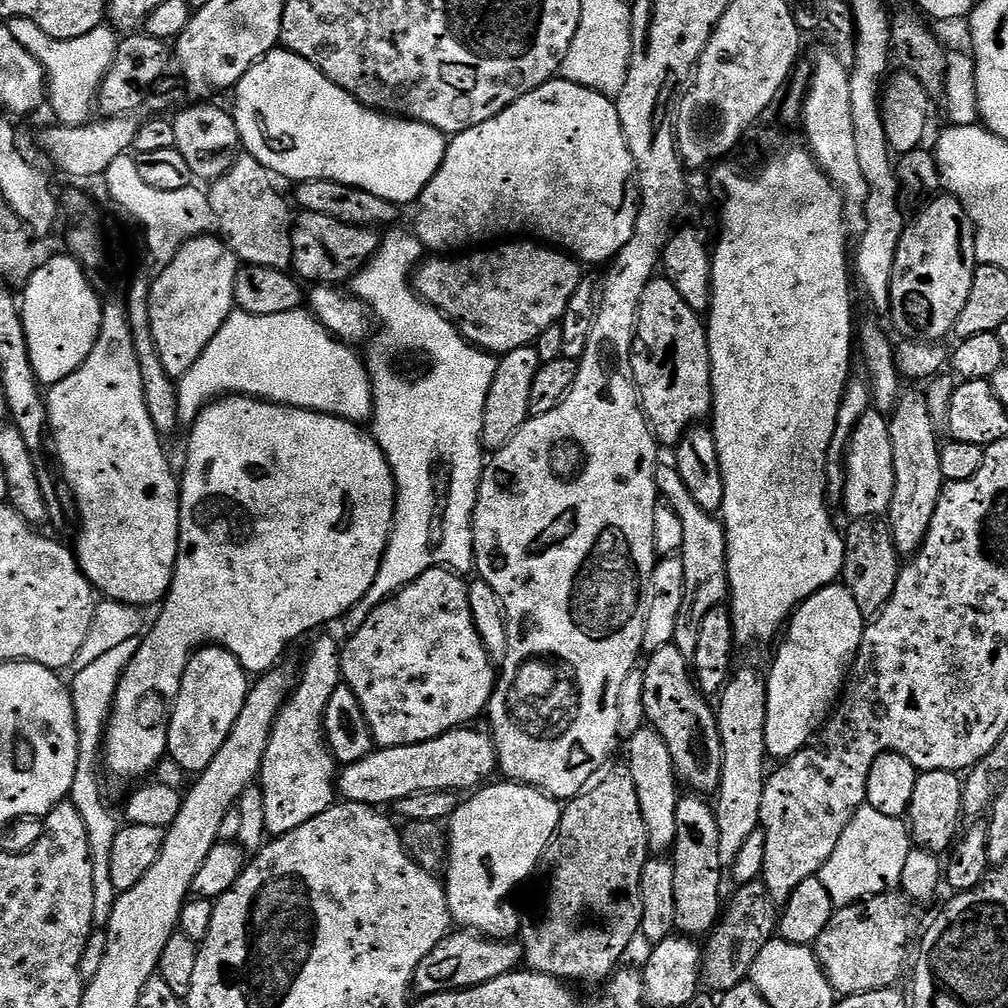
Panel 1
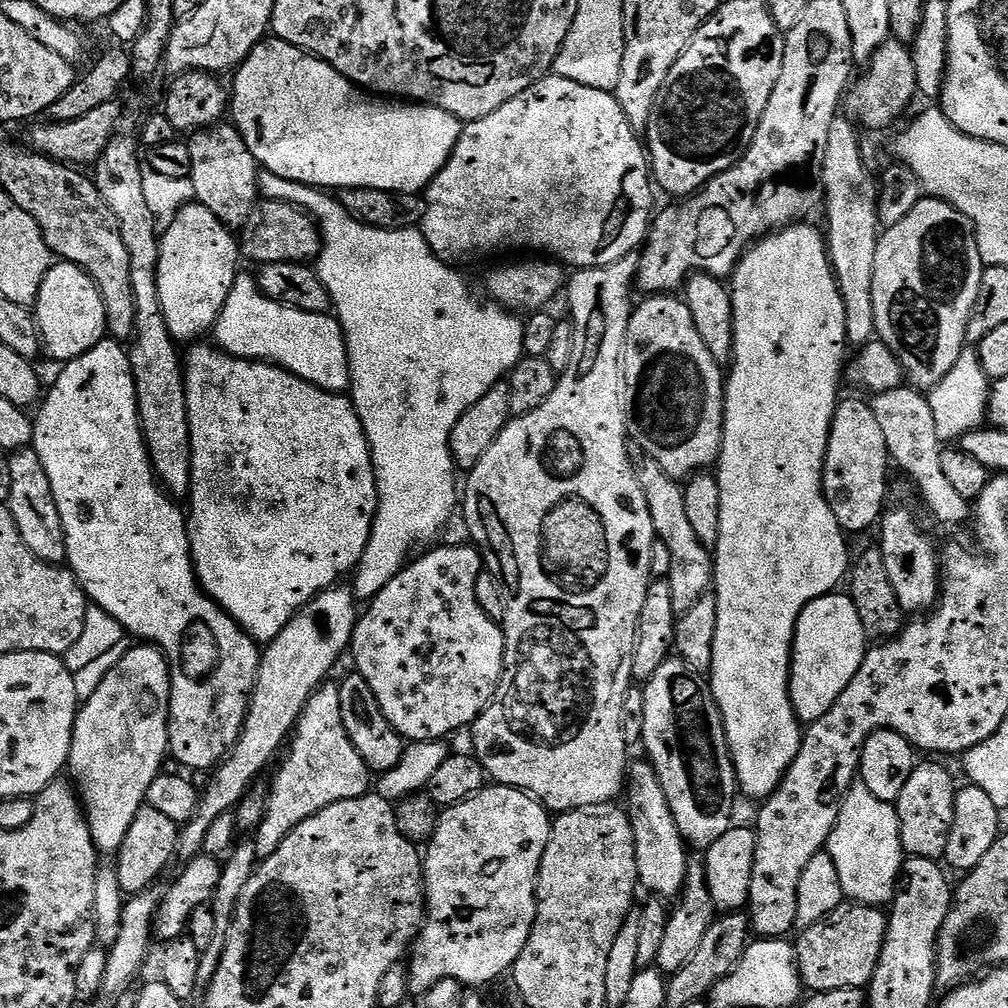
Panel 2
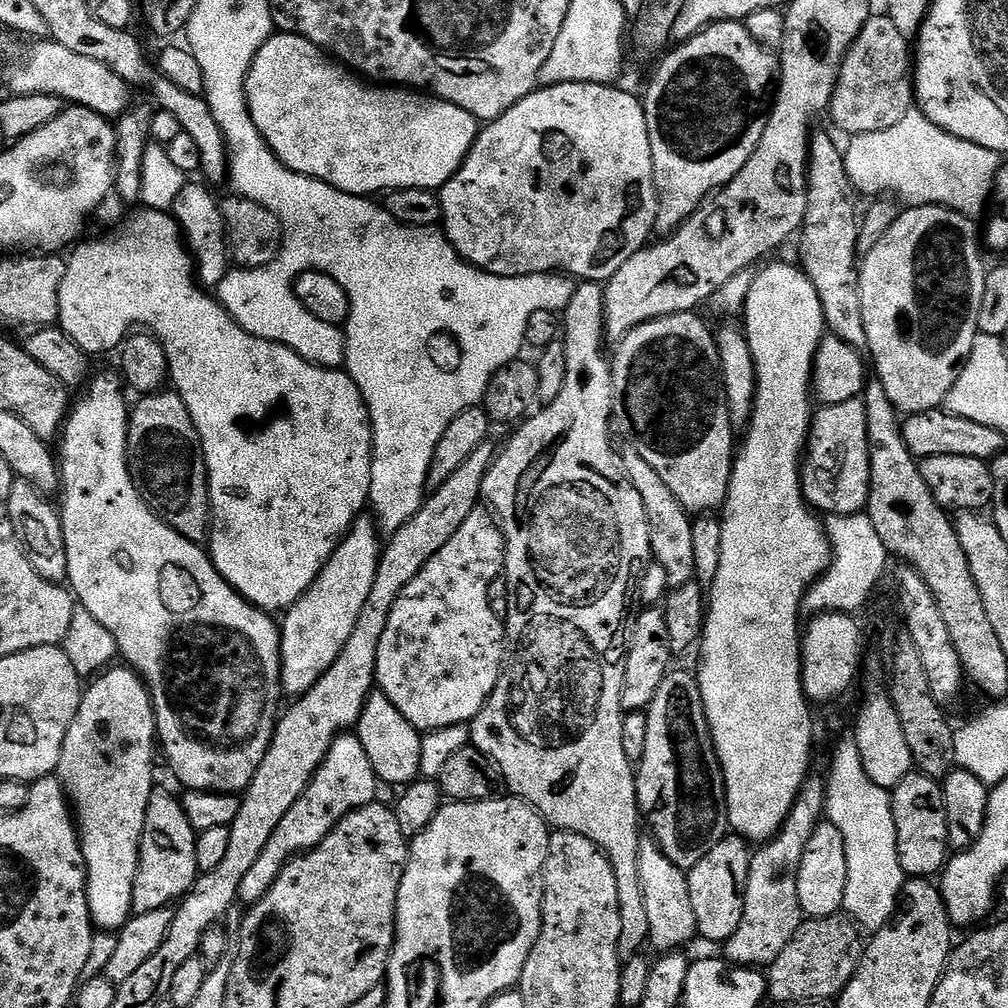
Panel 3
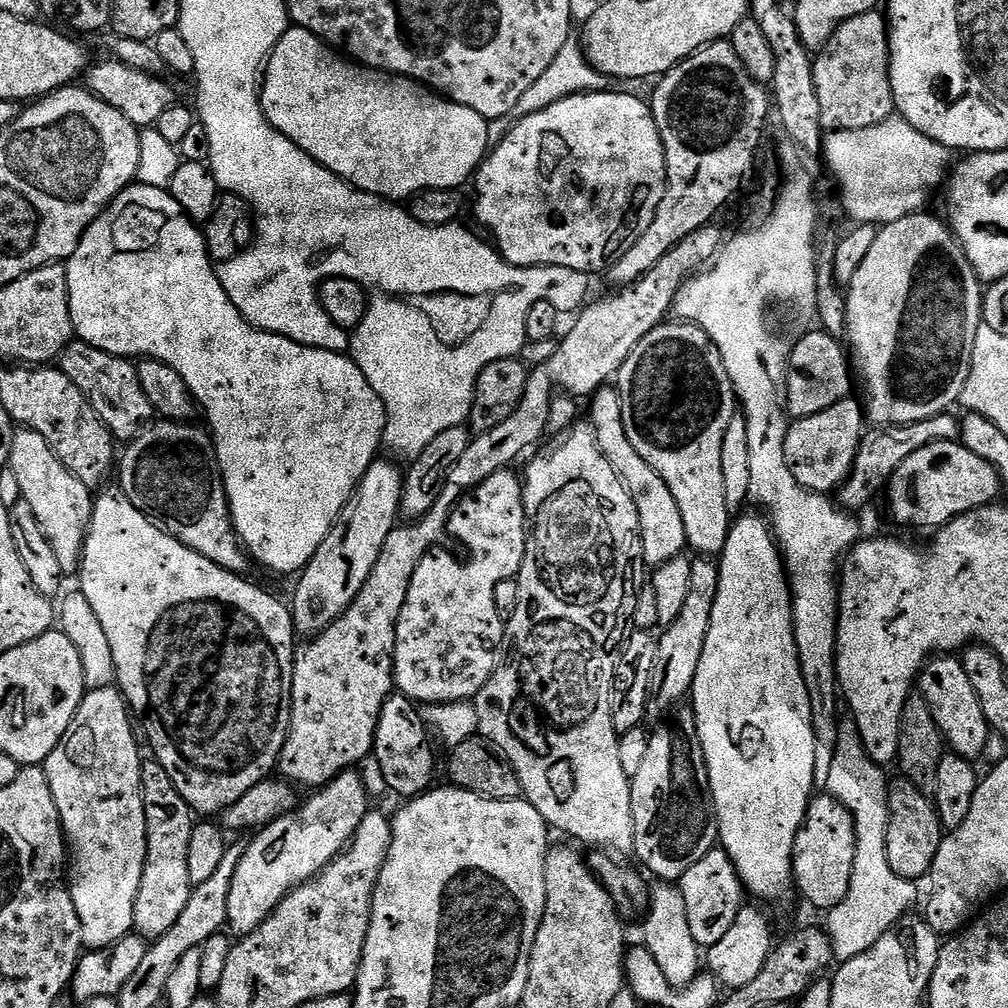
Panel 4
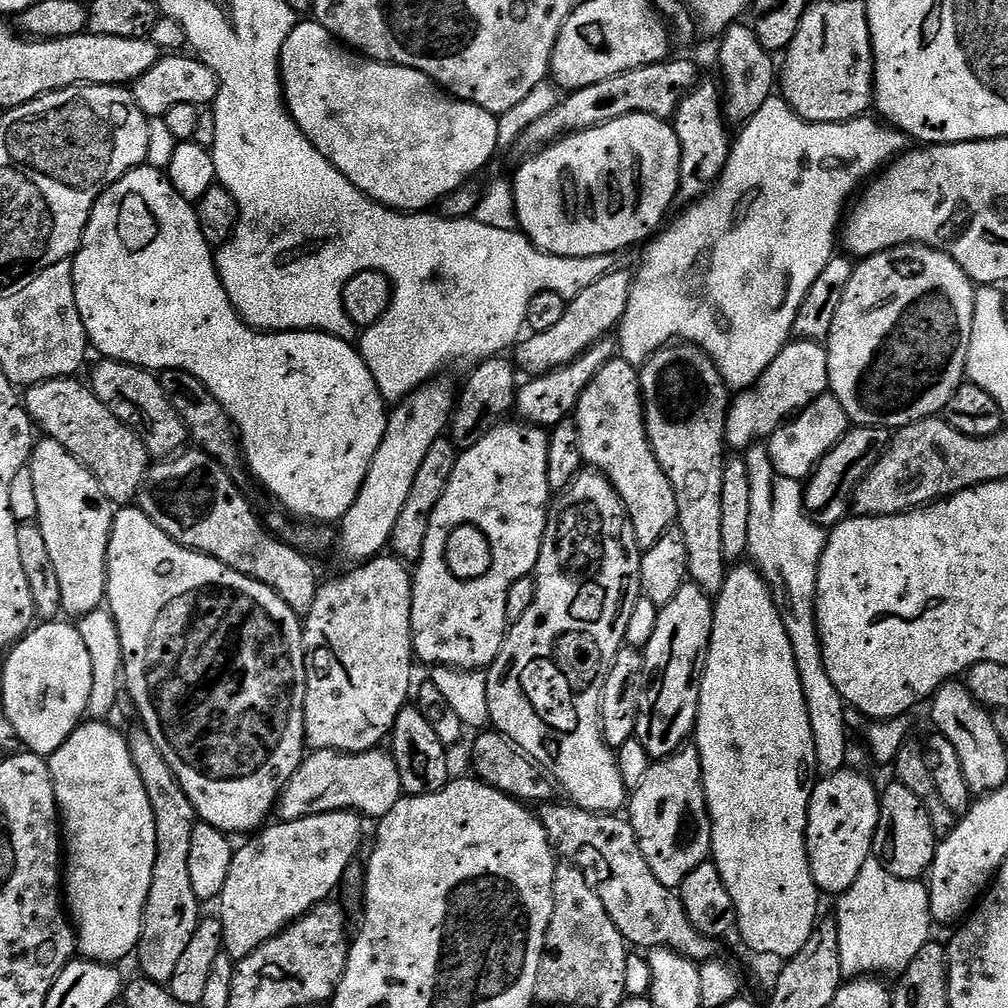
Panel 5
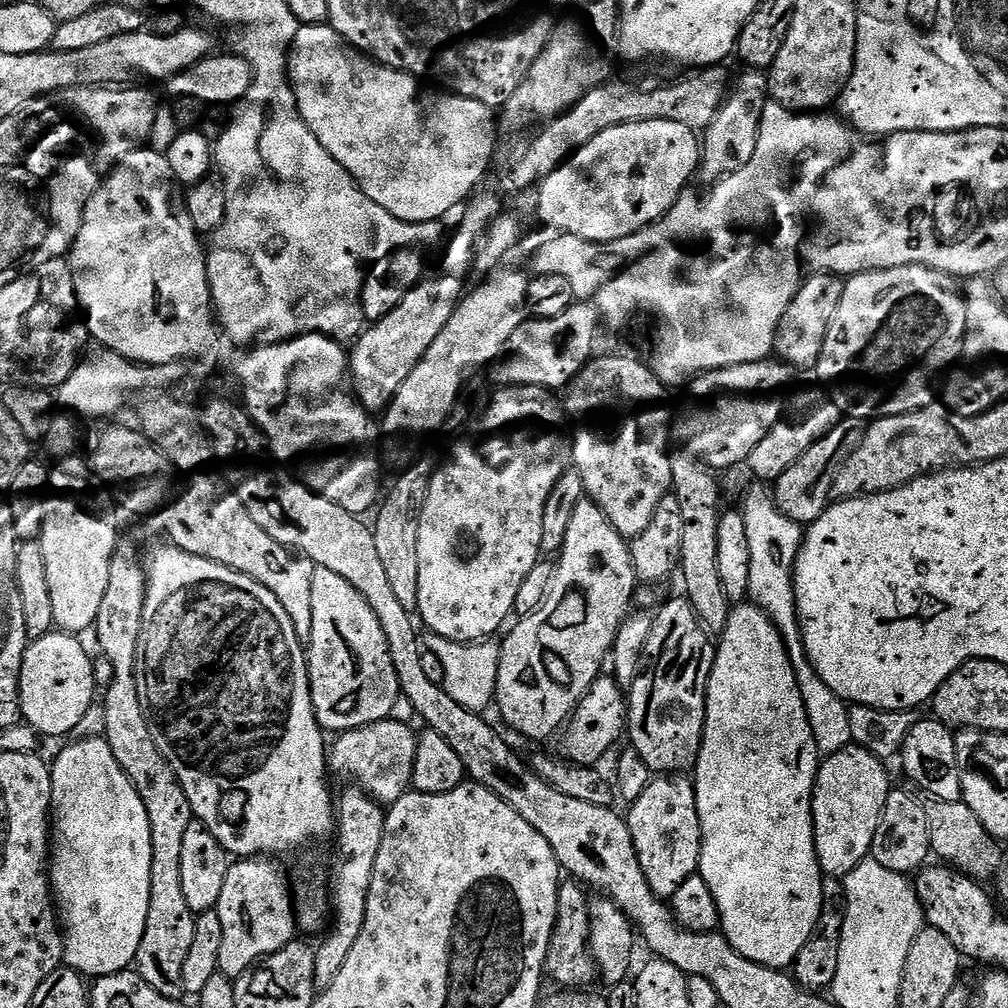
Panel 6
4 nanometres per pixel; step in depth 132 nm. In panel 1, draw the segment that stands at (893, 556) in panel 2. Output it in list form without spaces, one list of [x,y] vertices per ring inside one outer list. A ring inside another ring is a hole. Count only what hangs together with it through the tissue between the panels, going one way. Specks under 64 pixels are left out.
[[[905,391],[896,401],[894,411],[888,421],[890,430],[890,446],[894,450],[894,498],[890,498],[890,506],[886,513],[886,523],[892,532],[894,546],[901,557],[911,558],[924,544],[926,534],[930,530],[930,522],[934,522],[934,510],[938,510],[938,498],[946,483],[942,474],[940,461],[941,441],[936,440],[937,421],[933,420],[928,409],[928,397],[923,391]]]

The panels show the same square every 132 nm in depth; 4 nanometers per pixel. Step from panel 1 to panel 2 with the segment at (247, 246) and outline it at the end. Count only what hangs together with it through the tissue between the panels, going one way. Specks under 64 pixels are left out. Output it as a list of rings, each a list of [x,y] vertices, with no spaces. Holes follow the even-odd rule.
[[[224,122],[219,126],[213,126],[207,130],[191,133],[187,141],[190,150],[190,174],[188,179],[194,186],[196,195],[195,203],[206,206],[214,218],[218,218],[222,223],[227,224],[229,229],[240,230],[247,224],[250,214],[257,208],[260,194],[260,174],[261,165],[257,164],[250,146],[246,146],[244,134],[239,128],[231,123]]]

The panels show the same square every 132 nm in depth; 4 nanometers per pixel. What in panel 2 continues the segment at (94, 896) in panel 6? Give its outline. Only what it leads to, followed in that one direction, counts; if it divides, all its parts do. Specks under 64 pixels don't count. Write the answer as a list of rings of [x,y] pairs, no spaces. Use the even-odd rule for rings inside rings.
[[[144,642],[139,646],[132,646],[110,670],[110,674],[102,678],[102,686],[98,686],[98,690],[94,690],[94,694],[90,694],[90,698],[79,705],[66,772],[84,806],[84,817],[88,819],[88,829],[96,844],[97,853],[119,852],[122,838],[130,834],[130,822],[134,822],[140,809],[145,807],[150,782],[161,775],[163,768],[160,767],[164,764],[164,756],[166,760],[170,752],[168,703],[171,689],[168,659],[159,648]]]

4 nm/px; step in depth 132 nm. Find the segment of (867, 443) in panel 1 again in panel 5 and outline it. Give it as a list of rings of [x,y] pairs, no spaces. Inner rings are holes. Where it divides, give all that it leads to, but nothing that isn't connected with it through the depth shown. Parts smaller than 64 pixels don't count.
[[[831,394],[819,396],[813,404],[781,424],[768,437],[766,447],[774,470],[786,478],[807,481],[822,462],[822,458],[826,458],[826,454],[830,454],[830,450],[838,446],[840,439],[848,433],[849,427],[850,421],[846,410],[842,410],[842,402],[838,402],[838,398]]]

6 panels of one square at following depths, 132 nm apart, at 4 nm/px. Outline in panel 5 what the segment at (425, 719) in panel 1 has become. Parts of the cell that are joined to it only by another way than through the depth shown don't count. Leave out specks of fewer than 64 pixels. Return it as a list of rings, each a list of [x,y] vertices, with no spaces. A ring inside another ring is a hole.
[[[501,422],[491,428],[474,446],[463,449],[456,457],[456,465],[450,474],[450,482],[446,482],[446,490],[442,490],[442,498],[438,498],[438,506],[434,506],[434,514],[430,514],[430,530],[426,530],[426,546],[422,550],[418,563],[414,568],[412,581],[412,651],[415,659],[427,666],[443,666],[461,670],[484,670],[498,658],[504,645],[504,637],[510,627],[506,616],[507,594],[514,582],[524,577],[531,577],[536,570],[538,554],[542,550],[542,538],[548,525],[550,507],[550,489],[548,486],[548,437],[549,433],[534,424]]]

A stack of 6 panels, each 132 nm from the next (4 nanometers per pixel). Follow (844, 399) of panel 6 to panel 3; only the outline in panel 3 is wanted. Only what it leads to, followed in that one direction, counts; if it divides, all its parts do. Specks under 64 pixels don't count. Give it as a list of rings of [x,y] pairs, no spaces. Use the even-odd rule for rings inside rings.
[[[927,204],[921,208],[912,206],[901,211],[898,222],[894,222],[894,226],[890,226],[890,230],[886,230],[882,242],[878,242],[878,246],[874,246],[869,252],[863,253],[862,259],[859,261],[862,322],[866,326],[866,338],[870,342],[872,351],[871,363],[876,363],[874,376],[875,379],[880,380],[882,389],[886,390],[886,397],[890,398],[890,402],[901,413],[925,412],[931,408],[941,407],[976,341],[978,310],[982,306],[982,290],[986,286],[986,267],[984,268],[984,260],[980,257],[979,244],[982,244],[982,240],[978,235],[978,228],[976,232],[976,228],[972,224],[975,223],[969,217],[963,216],[961,212],[955,212],[953,208],[941,208],[939,204]]]

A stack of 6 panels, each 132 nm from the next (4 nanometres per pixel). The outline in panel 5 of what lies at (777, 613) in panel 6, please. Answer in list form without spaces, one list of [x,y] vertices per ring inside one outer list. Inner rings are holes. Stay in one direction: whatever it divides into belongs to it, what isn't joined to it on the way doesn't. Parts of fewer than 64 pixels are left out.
[[[757,442],[747,449],[743,457],[746,470],[750,470],[750,542],[748,556],[751,563],[764,577],[772,600],[782,614],[782,622],[786,626],[786,634],[790,634],[790,646],[794,646],[794,662],[798,666],[798,678],[802,682],[802,694],[806,698],[806,710],[810,714],[810,730],[814,734],[814,754],[816,755],[816,771],[821,777],[832,776],[835,772],[845,771],[844,764],[860,766],[866,760],[863,747],[852,748],[848,752],[848,735],[850,729],[844,721],[846,705],[842,694],[838,694],[838,686],[830,682],[830,674],[824,665],[824,655],[820,645],[820,635],[816,632],[816,583],[818,582],[818,566],[824,553],[826,543],[825,529],[813,522],[804,508],[804,490],[801,481],[786,478],[774,470],[770,462],[770,454],[763,443]]]

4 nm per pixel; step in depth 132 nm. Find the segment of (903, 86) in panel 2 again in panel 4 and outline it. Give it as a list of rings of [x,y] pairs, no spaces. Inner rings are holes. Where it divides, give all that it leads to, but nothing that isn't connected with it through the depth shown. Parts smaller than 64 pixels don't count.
[[[883,11],[858,14],[842,22],[842,26],[834,30],[826,46],[815,53],[812,69],[814,90],[818,90],[818,106],[822,106],[822,126],[828,132],[866,130],[870,126],[886,122],[896,112],[890,72],[888,22]]]

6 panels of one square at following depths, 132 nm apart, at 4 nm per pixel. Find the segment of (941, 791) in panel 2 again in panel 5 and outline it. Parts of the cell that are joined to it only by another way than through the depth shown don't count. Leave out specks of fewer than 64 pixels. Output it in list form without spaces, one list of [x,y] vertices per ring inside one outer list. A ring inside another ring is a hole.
[[[891,782],[880,792],[880,817],[876,827],[875,859],[894,878],[902,878],[905,882],[916,882],[920,875],[931,869],[936,857],[938,837],[930,822],[930,814],[926,806],[914,794],[914,790],[906,790],[898,782]]]

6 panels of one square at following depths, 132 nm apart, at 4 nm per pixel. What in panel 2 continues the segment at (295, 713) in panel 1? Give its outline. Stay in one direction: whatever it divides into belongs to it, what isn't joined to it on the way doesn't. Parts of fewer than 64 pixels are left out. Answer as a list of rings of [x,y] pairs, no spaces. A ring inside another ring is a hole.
[[[325,682],[312,693],[304,708],[304,713],[296,722],[296,727],[290,737],[290,747],[283,753],[283,756],[279,761],[280,769],[272,780],[272,789],[267,789],[266,792],[266,811],[260,819],[259,828],[254,832],[256,855],[260,858],[274,854],[274,850],[278,850],[281,842],[306,818],[318,814],[334,802],[346,802],[350,798],[367,796],[370,792],[370,769],[366,766],[362,754],[354,750],[354,742],[350,742],[346,734],[346,726],[342,726],[339,683]]]

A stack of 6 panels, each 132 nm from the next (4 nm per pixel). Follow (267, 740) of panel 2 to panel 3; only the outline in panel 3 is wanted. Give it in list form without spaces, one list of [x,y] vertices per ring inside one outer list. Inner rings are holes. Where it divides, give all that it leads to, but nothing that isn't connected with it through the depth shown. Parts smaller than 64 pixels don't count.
[[[362,514],[340,540],[340,545],[318,574],[318,578],[283,613],[280,628],[280,687],[288,698],[299,698],[314,682],[334,666],[338,654],[350,642],[358,614],[370,598],[370,589],[378,574],[382,551],[382,533],[371,515]]]

